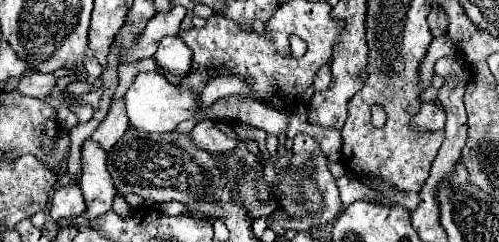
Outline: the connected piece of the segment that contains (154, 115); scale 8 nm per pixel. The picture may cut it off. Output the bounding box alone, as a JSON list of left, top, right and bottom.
[123,72,199,132]

